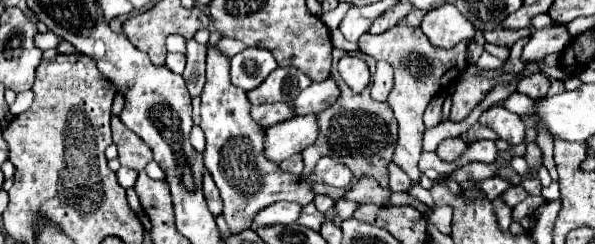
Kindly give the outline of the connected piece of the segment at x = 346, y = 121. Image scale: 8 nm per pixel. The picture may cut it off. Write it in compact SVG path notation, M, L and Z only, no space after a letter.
M333 50L333 68L331 68L331 76L335 78L335 82L341 88L341 96L337 100L335 106L331 106L329 110L317 114L319 118L319 138L315 144L311 144L309 148L303 150L303 162L305 162L305 170L303 174L309 176L317 164L317 160L321 156L335 156L339 158L343 164L347 164L351 168L351 172L355 172L355 177L351 181L351 185L347 188L333 188L333 186L323 186L323 184L315 184L313 192L315 194L323 194L331 196L335 202L341 200L345 196L345 192L356 184L361 176L371 176L375 178L381 186L389 184L389 170L387 166L393 160L393 150L397 144L397 120L393 116L393 110L389 108L387 102L375 102L370 96L370 88L355 94L339 76L337 72L337 62L345 56L345 50Z

